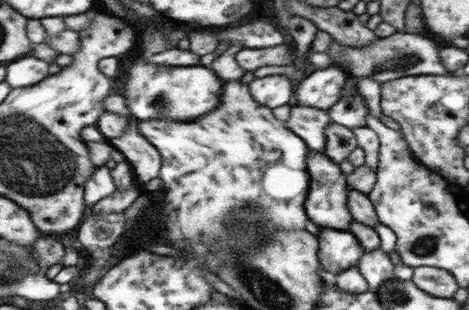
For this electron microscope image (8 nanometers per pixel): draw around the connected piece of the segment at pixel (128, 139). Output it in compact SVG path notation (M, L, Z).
M130 119L131 124L127 126L127 130L123 132L123 136L108 140L113 146L117 146L127 160L131 162L134 174L137 174L137 182L145 184L157 178L161 172L161 164L163 164L163 156L156 146L145 138L144 134L139 132L140 120Z

